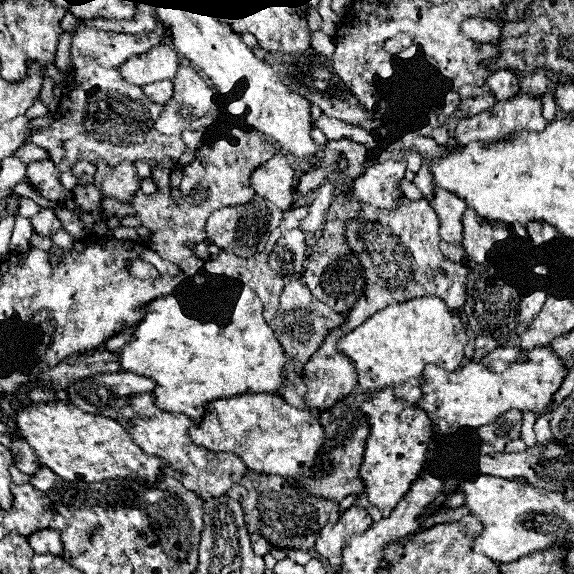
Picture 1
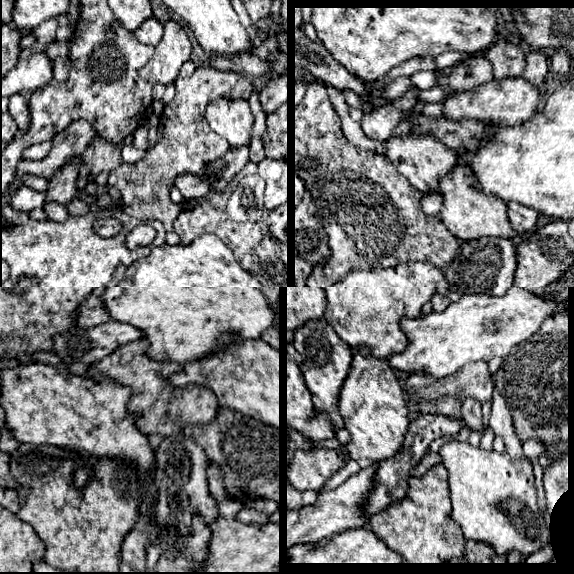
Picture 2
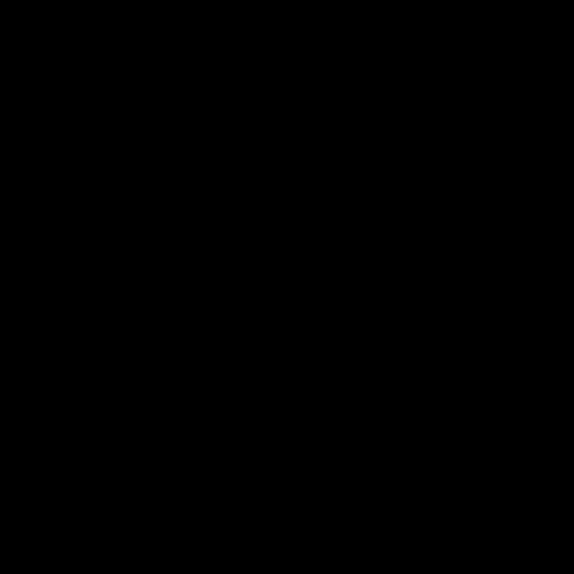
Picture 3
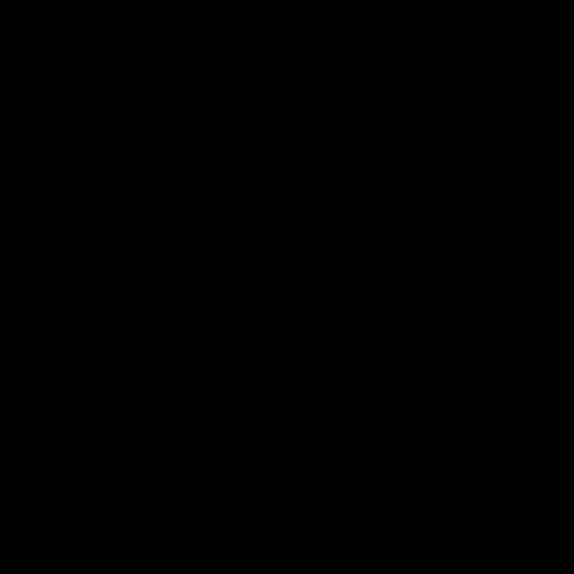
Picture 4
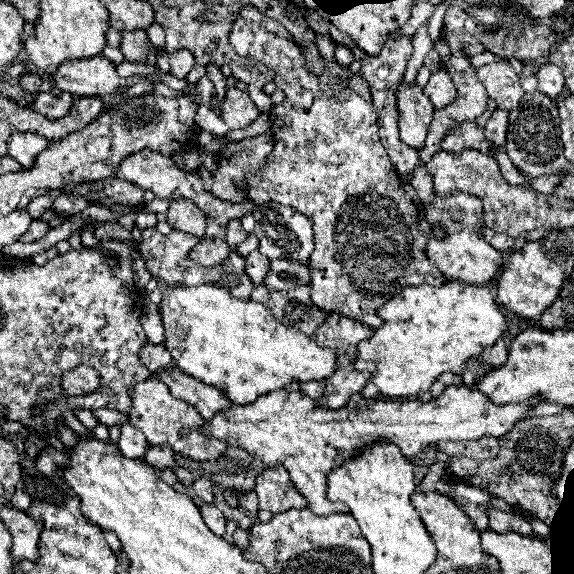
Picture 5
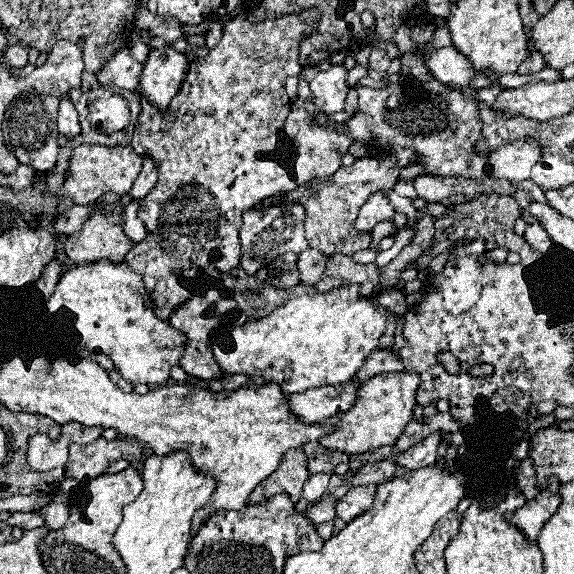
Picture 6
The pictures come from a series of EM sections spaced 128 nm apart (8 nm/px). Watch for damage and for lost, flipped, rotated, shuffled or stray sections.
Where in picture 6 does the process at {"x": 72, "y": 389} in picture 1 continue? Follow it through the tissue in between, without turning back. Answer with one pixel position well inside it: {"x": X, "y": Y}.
{"x": 309, "y": 407}

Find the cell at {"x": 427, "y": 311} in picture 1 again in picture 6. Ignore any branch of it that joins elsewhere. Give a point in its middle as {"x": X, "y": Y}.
{"x": 102, "y": 307}

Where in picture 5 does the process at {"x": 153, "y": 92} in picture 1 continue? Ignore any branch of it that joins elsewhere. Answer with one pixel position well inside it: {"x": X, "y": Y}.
{"x": 182, "y": 62}

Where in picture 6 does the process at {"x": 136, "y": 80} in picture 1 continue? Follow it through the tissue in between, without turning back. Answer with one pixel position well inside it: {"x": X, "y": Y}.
{"x": 437, "y": 1}

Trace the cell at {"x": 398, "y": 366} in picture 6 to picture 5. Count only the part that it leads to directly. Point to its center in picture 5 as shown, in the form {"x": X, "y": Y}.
{"x": 155, "y": 357}

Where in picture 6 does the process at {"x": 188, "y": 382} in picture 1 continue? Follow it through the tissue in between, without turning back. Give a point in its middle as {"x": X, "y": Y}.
{"x": 321, "y": 339}

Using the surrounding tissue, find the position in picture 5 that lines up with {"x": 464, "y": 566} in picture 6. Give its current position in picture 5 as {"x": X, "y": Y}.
{"x": 90, "y": 573}

